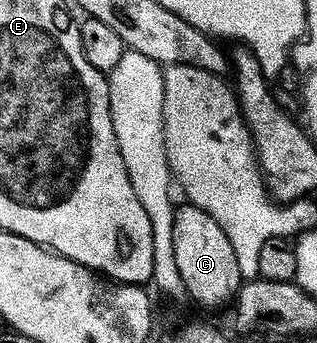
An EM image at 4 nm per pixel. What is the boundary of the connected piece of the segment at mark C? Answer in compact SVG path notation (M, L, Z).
M186 204L183 210L181 207L176 213L173 243L177 267L180 268L187 295L210 310L218 310L226 305L229 307L237 299L244 279L240 263L236 260L236 252L232 248L232 240L224 236L224 228L220 228L220 224L216 224L216 220L199 206Z

